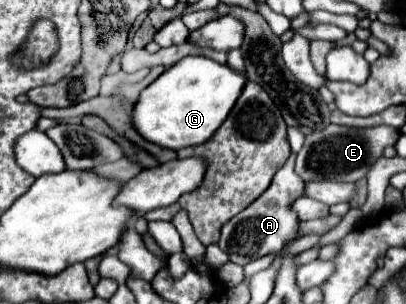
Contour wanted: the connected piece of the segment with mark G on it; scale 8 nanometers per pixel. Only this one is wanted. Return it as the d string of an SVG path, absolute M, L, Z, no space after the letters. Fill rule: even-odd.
M201 55L185 57L141 91L133 109L133 125L147 141L173 151L201 145L227 119L245 83L245 73L231 69L229 65L221 65Z

